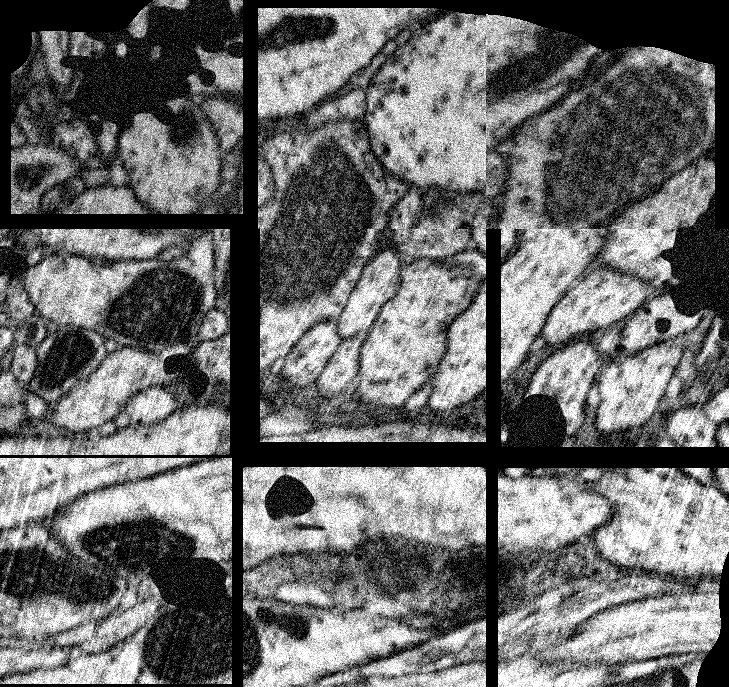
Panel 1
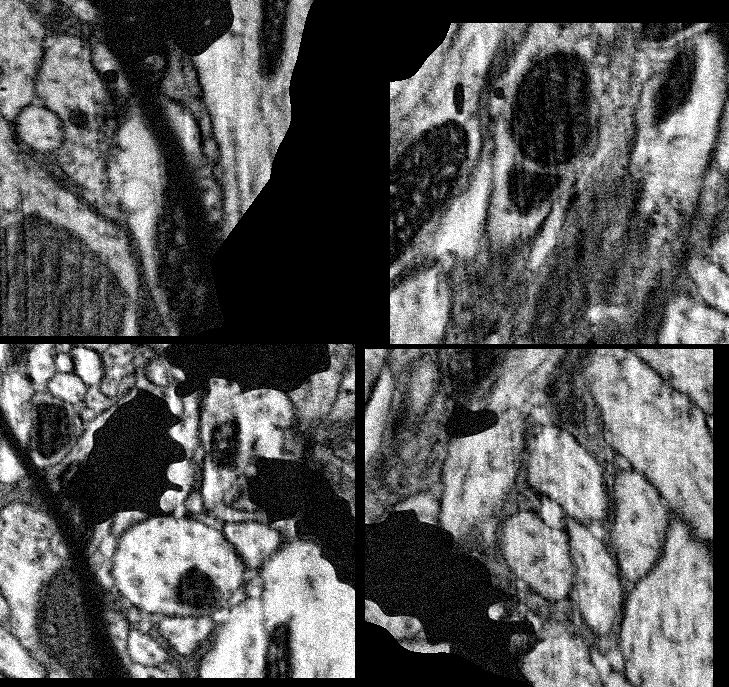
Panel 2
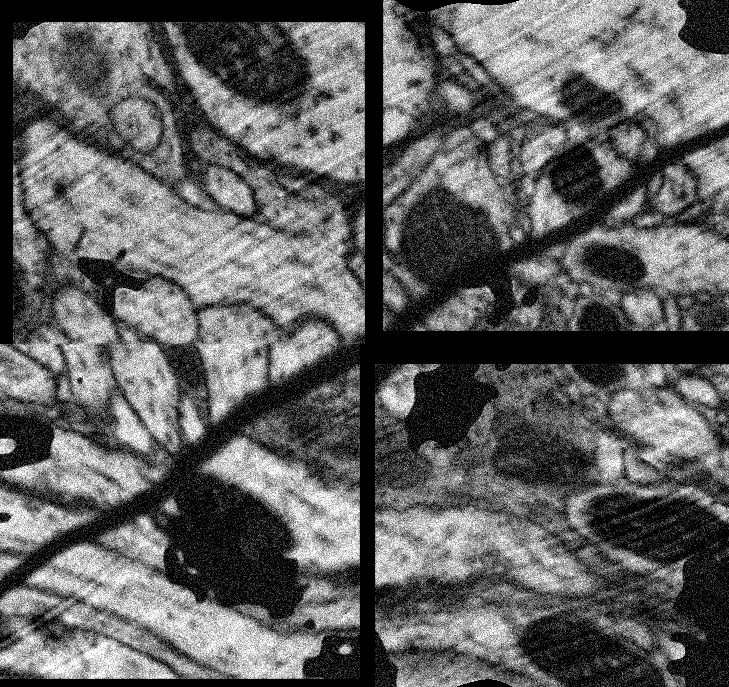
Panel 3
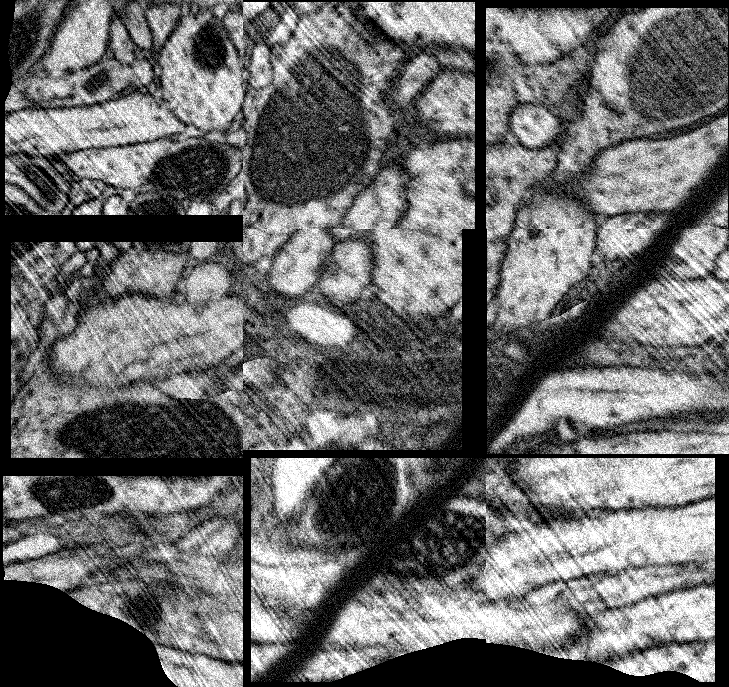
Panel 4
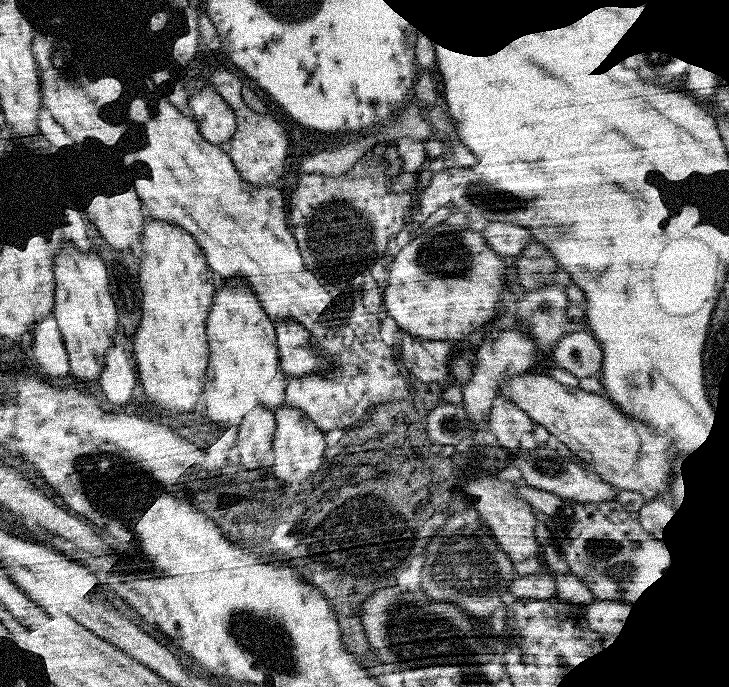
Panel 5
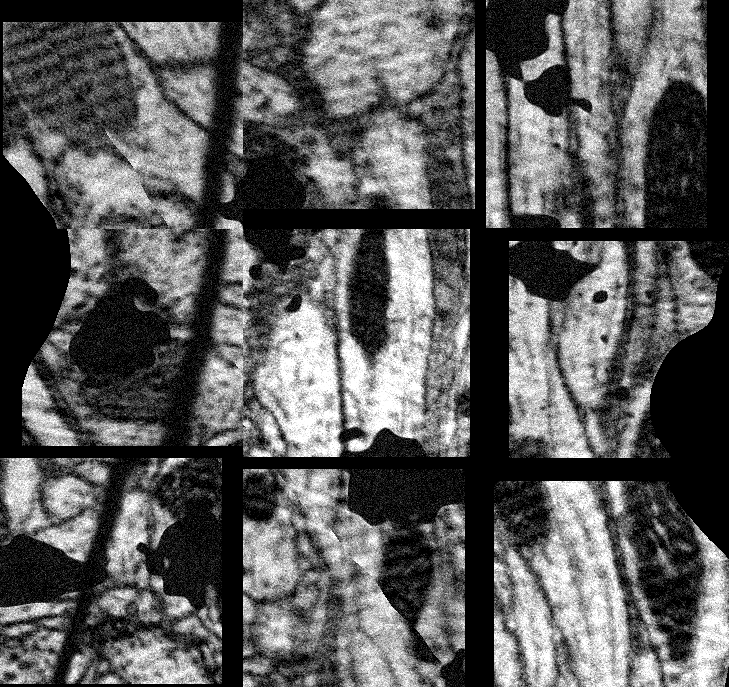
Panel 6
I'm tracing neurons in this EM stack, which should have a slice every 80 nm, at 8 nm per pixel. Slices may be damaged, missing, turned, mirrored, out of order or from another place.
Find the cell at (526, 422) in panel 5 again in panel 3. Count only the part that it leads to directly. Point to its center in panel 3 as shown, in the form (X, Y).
(644, 309)

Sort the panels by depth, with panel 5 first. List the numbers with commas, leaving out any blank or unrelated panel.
5, 3, 4, 2, 1, 6

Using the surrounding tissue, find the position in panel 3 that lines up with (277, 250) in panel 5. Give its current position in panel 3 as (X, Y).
(345, 292)

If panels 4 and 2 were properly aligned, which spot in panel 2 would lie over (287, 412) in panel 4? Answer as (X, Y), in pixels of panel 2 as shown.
(627, 107)

